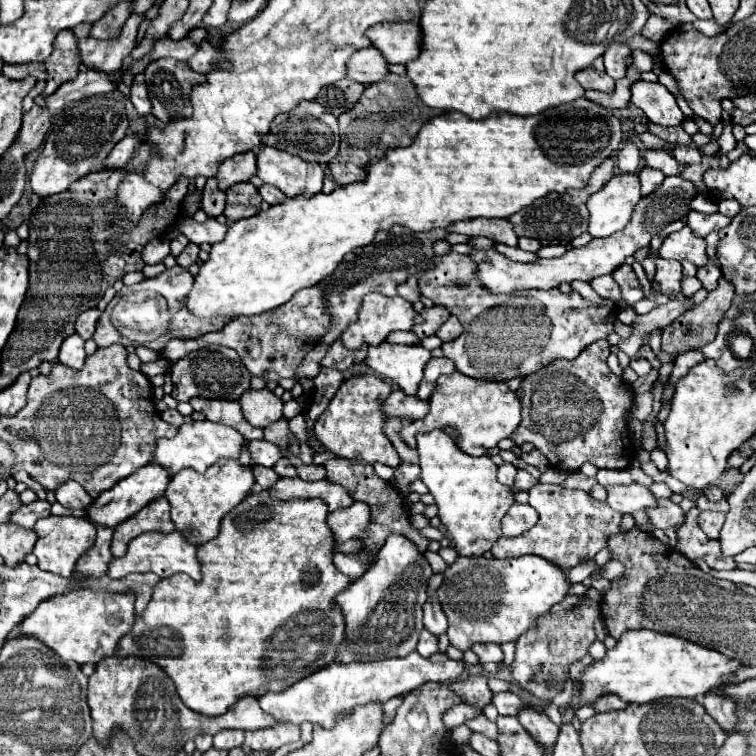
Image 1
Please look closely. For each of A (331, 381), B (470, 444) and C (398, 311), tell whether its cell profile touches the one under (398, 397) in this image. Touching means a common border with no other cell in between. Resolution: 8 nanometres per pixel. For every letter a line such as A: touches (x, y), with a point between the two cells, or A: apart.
A: apart
B: touches (426, 413)
C: apart

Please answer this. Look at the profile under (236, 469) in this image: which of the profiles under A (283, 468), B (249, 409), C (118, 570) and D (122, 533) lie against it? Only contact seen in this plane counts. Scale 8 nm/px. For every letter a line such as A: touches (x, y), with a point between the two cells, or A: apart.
A: apart
B: apart
C: touches (185, 538)
D: touches (169, 511)

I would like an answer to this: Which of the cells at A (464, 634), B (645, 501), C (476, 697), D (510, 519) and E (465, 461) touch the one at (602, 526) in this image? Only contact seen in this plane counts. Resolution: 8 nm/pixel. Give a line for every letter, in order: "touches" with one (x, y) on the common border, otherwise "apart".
A: touches (533, 554)
B: touches (613, 508)
C: apart
D: touches (530, 527)
E: touches (494, 541)

